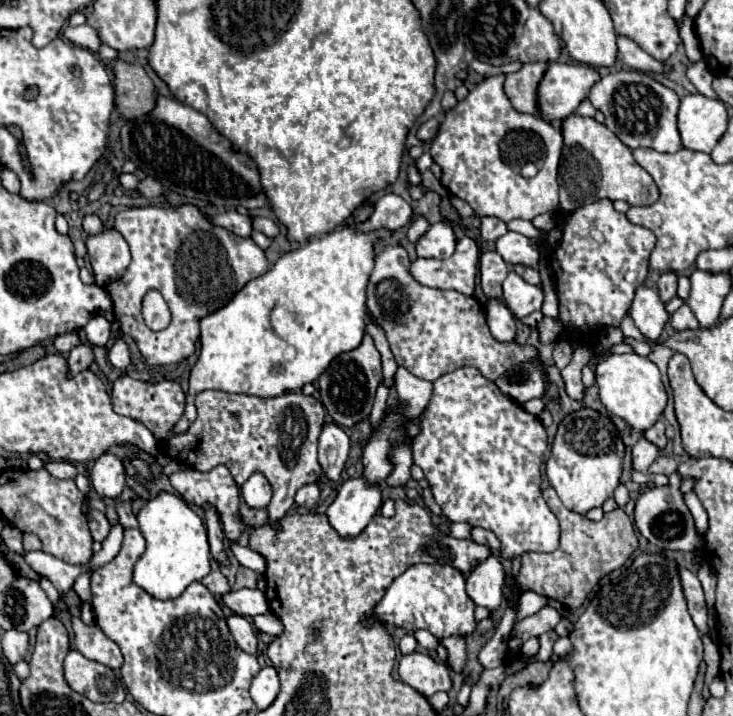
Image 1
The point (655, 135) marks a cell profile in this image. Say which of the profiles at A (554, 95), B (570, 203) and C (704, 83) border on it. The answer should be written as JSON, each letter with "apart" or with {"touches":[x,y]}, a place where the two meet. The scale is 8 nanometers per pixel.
{"A":{"touches":[591,87]},"B":{"touches":[617,137]},"C":"apart"}

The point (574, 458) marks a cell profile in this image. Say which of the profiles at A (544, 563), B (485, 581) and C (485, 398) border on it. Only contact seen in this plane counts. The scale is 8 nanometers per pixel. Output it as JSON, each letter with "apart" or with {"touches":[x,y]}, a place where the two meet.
{"A":{"touches":[563,503]},"B":"apart","C":{"touches":[547,453]}}

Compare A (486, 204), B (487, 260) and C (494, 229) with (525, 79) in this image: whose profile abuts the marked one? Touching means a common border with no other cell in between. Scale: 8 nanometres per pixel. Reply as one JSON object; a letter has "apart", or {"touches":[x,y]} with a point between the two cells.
{"A":{"touches":[511,101]},"B":"apart","C":"apart"}

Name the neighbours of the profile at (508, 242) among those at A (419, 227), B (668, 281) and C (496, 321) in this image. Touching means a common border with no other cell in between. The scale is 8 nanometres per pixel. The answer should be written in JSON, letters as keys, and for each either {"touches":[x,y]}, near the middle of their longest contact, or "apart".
{"A":"apart","B":"apart","C":"apart"}

